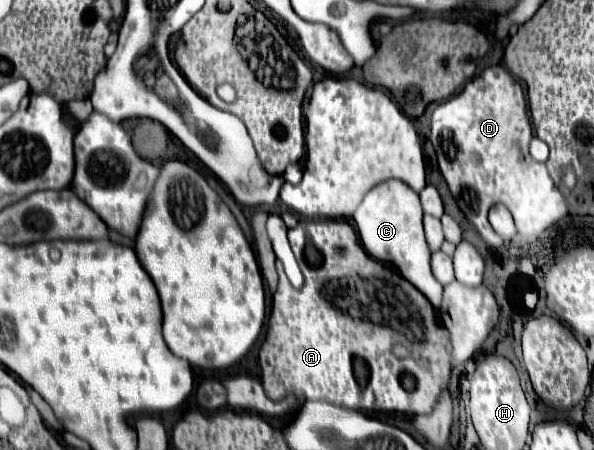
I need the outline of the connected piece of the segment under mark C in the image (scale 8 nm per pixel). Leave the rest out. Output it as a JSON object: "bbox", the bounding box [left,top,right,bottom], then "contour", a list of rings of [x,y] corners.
{"bbox":[353,179,443,307],"contour":[[[389,179],[385,183],[379,183],[365,195],[361,205],[353,213],[353,221],[357,225],[365,251],[377,261],[393,263],[401,271],[401,275],[431,301],[433,307],[439,307],[443,287],[431,275],[431,267],[429,267],[431,251],[425,241],[419,195],[403,181]]]}

